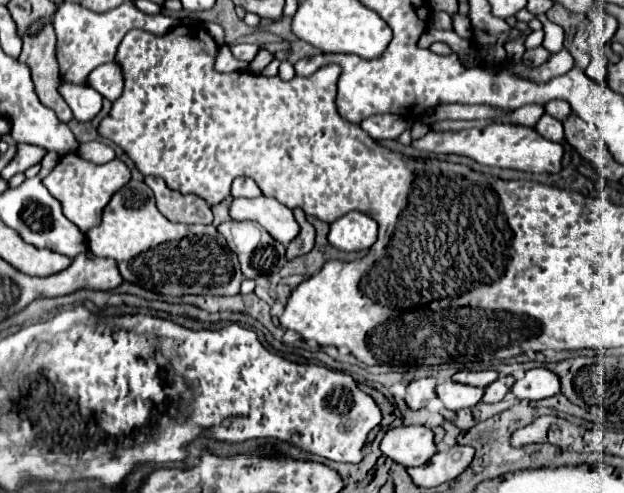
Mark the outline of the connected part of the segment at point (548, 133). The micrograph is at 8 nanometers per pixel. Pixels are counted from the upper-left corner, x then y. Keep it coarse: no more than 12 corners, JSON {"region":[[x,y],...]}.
{"region":[[543,114],[535,128],[543,138],[565,142],[561,120]]}

